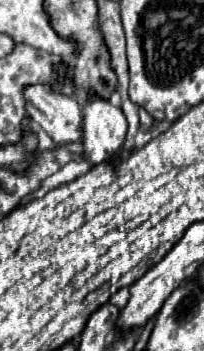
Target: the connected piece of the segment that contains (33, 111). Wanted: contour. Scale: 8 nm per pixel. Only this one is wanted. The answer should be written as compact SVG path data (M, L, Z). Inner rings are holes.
M47 86L25 88L27 114L57 144L83 142L83 112L73 96L61 96Z

